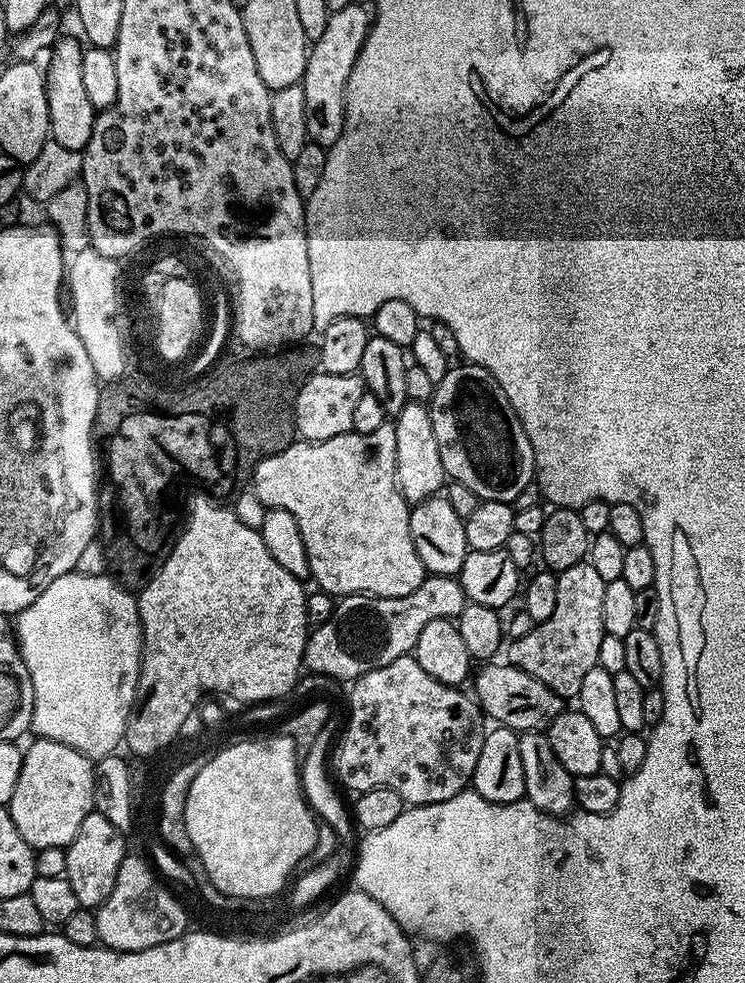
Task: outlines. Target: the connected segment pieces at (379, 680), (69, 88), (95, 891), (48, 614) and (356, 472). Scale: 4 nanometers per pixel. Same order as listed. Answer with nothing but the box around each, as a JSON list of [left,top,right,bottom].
[[330,654,486,806],[46,34,98,153],[66,811,126,909],[14,570,144,762],[250,422,424,598]]

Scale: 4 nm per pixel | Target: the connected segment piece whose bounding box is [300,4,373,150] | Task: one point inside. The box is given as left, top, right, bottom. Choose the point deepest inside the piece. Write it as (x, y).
(330, 58)

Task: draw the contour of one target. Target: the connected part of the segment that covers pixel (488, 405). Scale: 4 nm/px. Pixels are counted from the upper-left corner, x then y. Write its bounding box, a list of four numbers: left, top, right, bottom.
[428,362,536,504]

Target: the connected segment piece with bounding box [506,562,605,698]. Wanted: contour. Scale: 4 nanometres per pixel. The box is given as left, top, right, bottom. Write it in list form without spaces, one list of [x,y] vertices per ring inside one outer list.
[[[590,563],[575,564],[570,570],[559,573],[558,598],[554,605],[554,614],[539,621],[525,637],[512,640],[507,645],[507,663],[518,670],[538,678],[554,694],[565,698],[579,697],[582,690],[582,678],[599,662],[599,647],[605,634],[602,626],[602,594],[604,580],[594,571]]]

